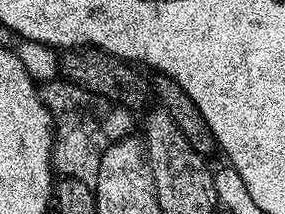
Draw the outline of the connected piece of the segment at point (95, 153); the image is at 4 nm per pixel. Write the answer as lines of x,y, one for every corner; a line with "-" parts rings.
56,80
42,87
41,97
55,123
55,150
64,154
57,158
57,166
67,174
76,174
84,183
94,183
101,156
112,142
128,137
135,126
132,111
116,102
110,102
96,94
90,94
82,86
70,80

